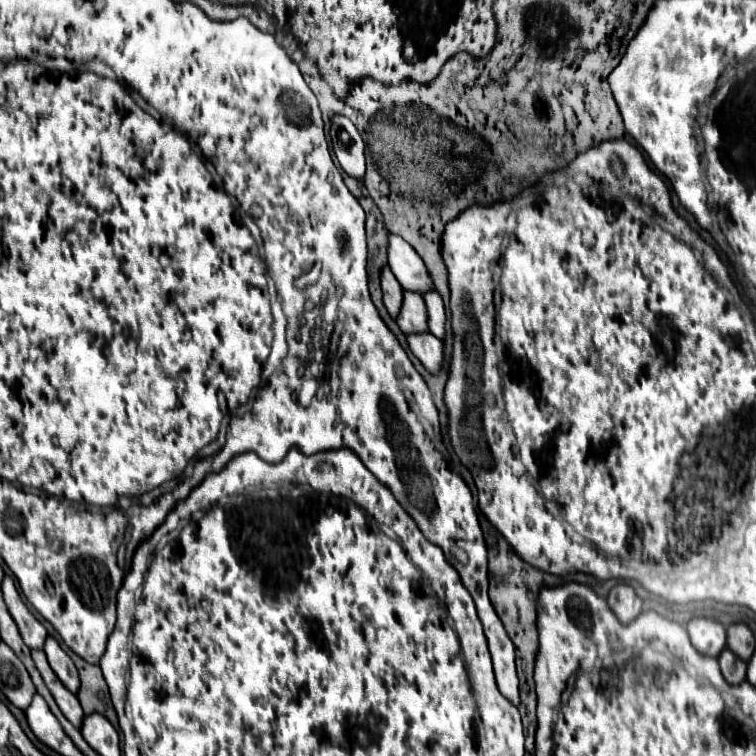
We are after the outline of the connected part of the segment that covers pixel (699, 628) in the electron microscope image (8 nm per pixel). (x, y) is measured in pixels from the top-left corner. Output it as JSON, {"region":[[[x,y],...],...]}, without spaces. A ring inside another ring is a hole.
{"region":[[[693,618],[687,626],[693,646],[711,656],[719,656],[725,648],[725,626],[713,618]]]}

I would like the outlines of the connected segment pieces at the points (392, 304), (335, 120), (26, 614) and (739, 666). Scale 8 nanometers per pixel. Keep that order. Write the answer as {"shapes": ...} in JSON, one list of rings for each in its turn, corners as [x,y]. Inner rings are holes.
{"shapes":[[[[385,268],[381,272],[381,288],[383,288],[383,302],[387,312],[391,314],[391,318],[397,316],[397,312],[401,310],[401,300],[403,300],[403,288],[397,282],[397,278],[393,276],[393,272],[389,268]]],[[[333,116],[331,118],[331,140],[333,140],[333,152],[341,168],[349,176],[363,180],[367,172],[365,144],[355,124],[345,116]]],[[[5,576],[3,580],[3,586],[1,586],[1,592],[3,592],[3,598],[5,598],[5,604],[13,616],[13,620],[17,622],[19,626],[19,632],[25,640],[25,644],[29,648],[41,648],[41,644],[45,644],[45,636],[47,636],[47,630],[45,626],[29,612],[29,608],[25,606],[25,602],[21,600],[17,588],[15,588],[15,582],[11,576]]],[[[725,648],[719,656],[719,666],[723,676],[727,678],[727,682],[731,684],[739,684],[745,680],[747,674],[747,662],[745,660],[737,660],[737,656],[733,656],[733,652],[729,652],[729,648]]]]}

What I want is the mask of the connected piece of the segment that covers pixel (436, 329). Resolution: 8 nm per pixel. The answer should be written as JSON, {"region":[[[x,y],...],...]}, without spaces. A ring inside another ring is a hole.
{"region":[[[433,290],[423,294],[425,304],[427,304],[427,312],[429,312],[429,330],[433,332],[433,336],[437,338],[445,338],[445,304],[443,298]]]}

